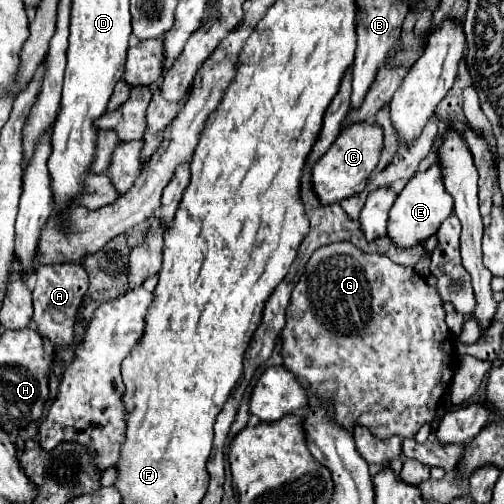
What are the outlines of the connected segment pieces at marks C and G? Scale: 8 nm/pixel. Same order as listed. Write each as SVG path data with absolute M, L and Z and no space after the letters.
M352 123L342 129L332 147L312 167L312 185L324 205L338 203L354 193L360 193L366 187L370 173L378 165L378 157L384 145L382 137L384 133L380 133L380 125L376 123Z
M344 241L344 243L332 243L326 247L320 247L310 261L306 263L306 271L302 273L300 281L296 283L292 297L290 297L290 305L286 309L286 327L282 329L282 357L284 357L284 367L288 371L292 371L300 383L308 385L308 389L318 395L318 399L322 401L322 405L332 409L332 421L340 423L340 427L344 427L346 431L352 431L356 425L362 425L366 429L370 429L370 433L374 437L378 437L380 441L386 441L390 437L402 437L402 439L414 439L414 435L418 433L418 429L426 423L434 423L436 419L436 411L440 401L444 399L452 377L456 373L456 365L458 365L458 353L454 345L454 335L448 333L446 327L446 311L442 307L442 301L438 297L438 291L426 283L424 277L416 275L412 271L412 267L402 267L398 263L392 263L388 257L384 255L368 255L362 253L358 247L354 247L352 243Z

